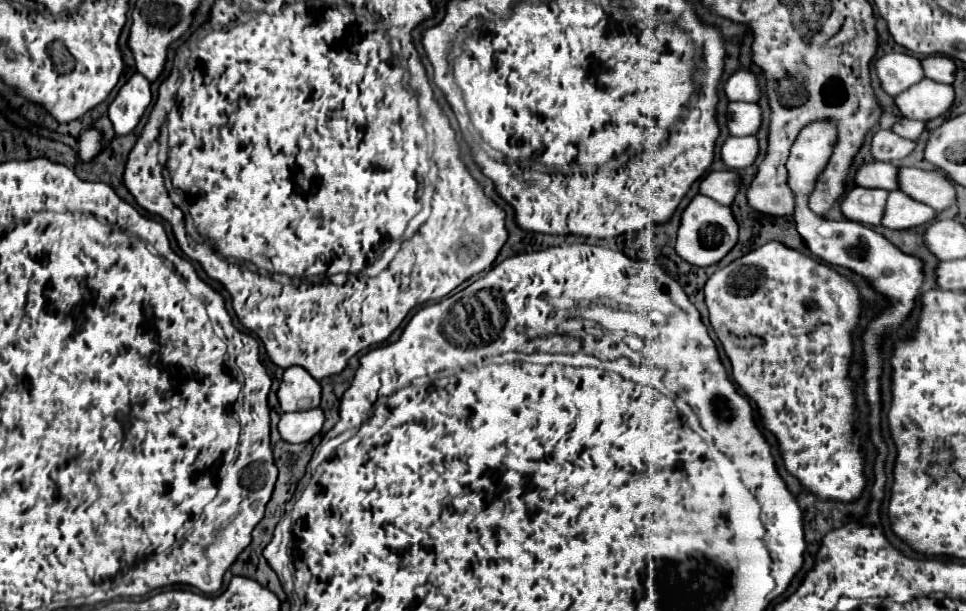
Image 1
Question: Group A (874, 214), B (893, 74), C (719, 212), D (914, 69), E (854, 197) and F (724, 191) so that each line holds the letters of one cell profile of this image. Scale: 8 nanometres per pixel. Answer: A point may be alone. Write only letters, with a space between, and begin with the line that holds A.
A E
B D
C
F

